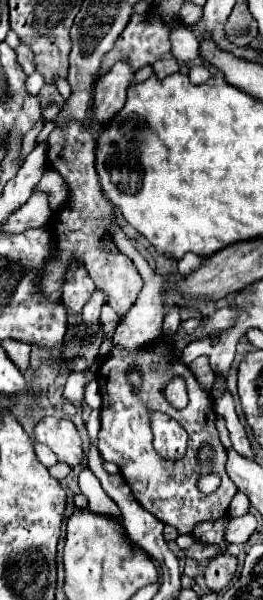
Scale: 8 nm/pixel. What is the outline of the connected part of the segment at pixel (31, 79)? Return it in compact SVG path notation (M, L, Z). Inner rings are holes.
M35 71L27 78L26 89L29 94L37 95L44 84L44 78L42 77L42 75Z

